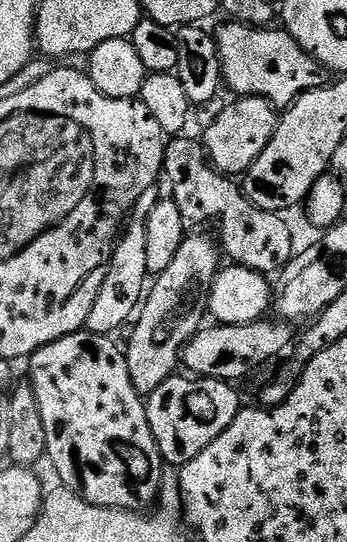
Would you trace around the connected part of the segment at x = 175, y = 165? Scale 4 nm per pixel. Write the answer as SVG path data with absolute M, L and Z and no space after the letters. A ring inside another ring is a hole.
M180 134L167 141L164 150L163 179L172 187L170 199L178 206L185 225L208 224L216 220L220 227L218 244L223 255L233 265L249 268L265 274L279 273L294 255L292 228L278 212L255 208L244 197L241 185L212 167L204 145L199 139L191 140L188 134Z

